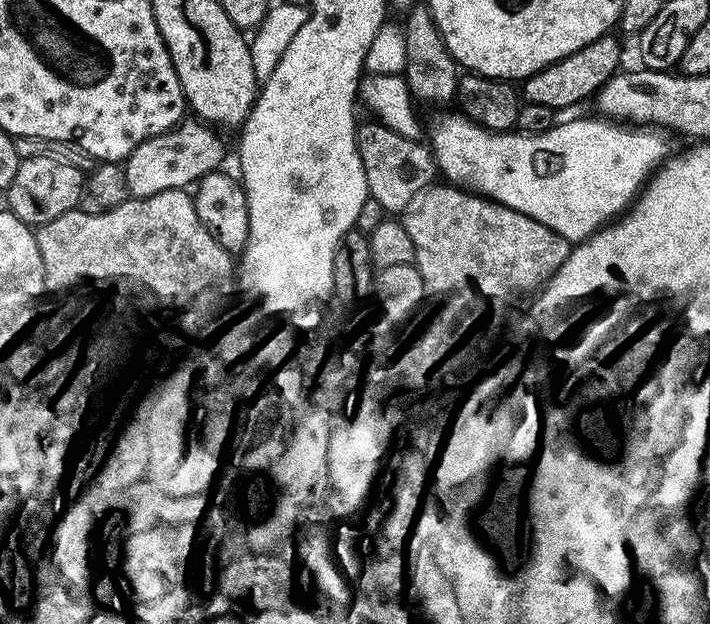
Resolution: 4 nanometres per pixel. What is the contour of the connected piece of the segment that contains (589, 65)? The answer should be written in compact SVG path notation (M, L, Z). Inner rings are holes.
M605 34L599 36L594 42L582 46L574 54L546 66L540 72L529 76L522 84L522 96L529 104L550 106L553 110L572 108L584 99L595 97L601 86L609 78L621 71L620 44L615 40L615 35ZM524 88L524 92L523 92Z

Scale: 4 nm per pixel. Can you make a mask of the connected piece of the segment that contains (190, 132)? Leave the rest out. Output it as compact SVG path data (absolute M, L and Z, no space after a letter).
M188 118L169 128L166 132L160 132L156 136L144 140L126 159L122 171L126 181L126 188L133 197L143 198L154 194L159 194L164 190L174 190L175 188L187 189L195 185L206 175L207 172L217 171L224 160L224 144L220 141L219 131L207 123L196 118Z

